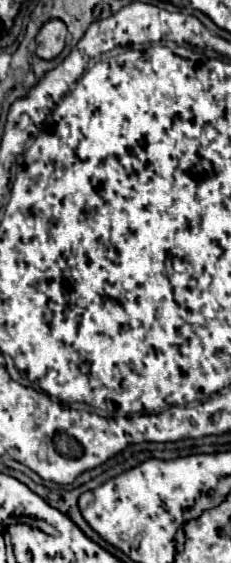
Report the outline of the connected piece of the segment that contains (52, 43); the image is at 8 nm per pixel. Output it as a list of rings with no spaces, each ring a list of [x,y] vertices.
[[[49,19],[37,33],[37,55],[41,59],[57,57],[65,47],[67,27],[61,19]]]

